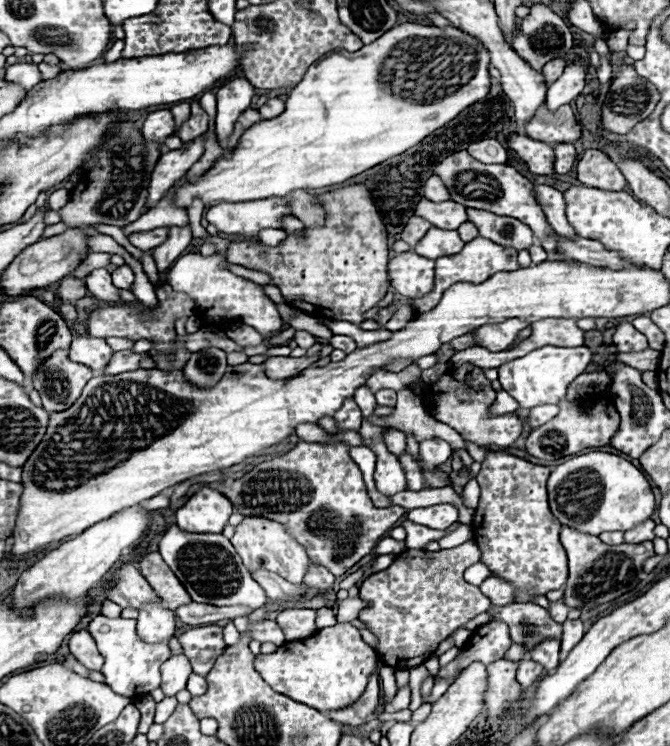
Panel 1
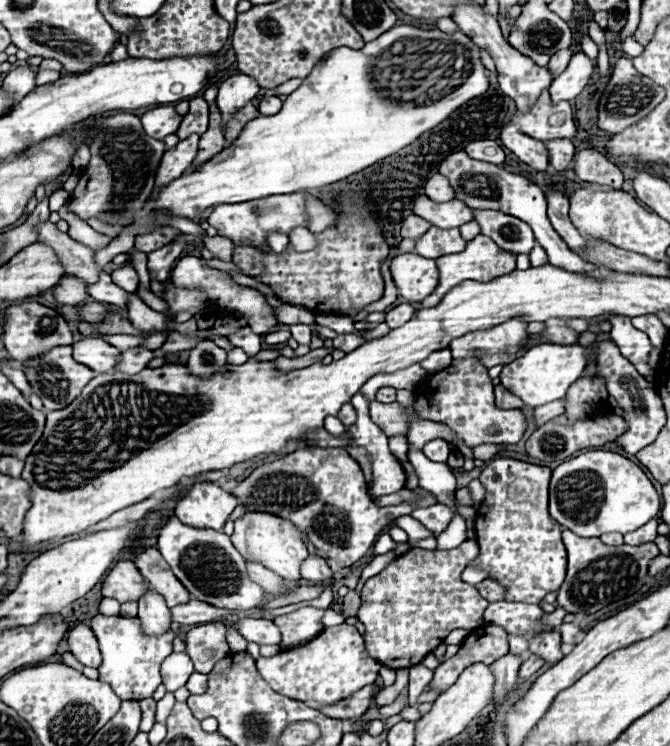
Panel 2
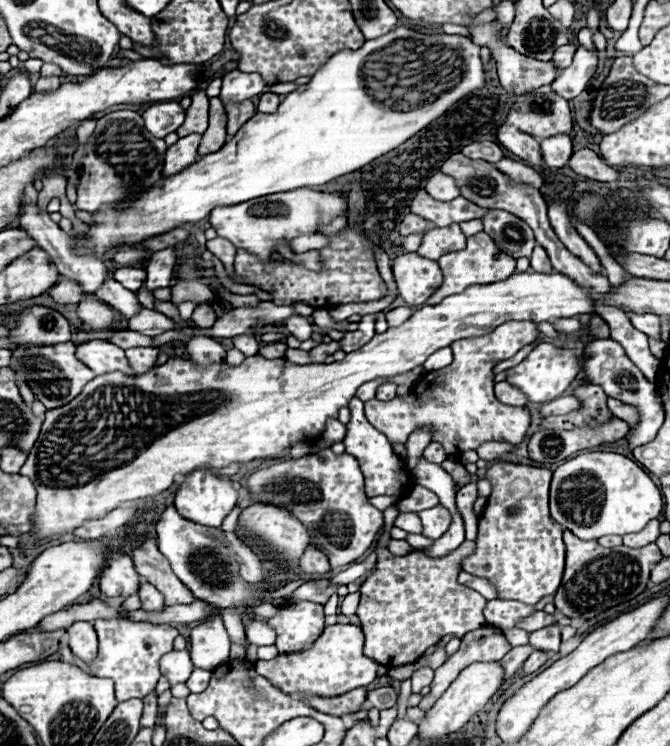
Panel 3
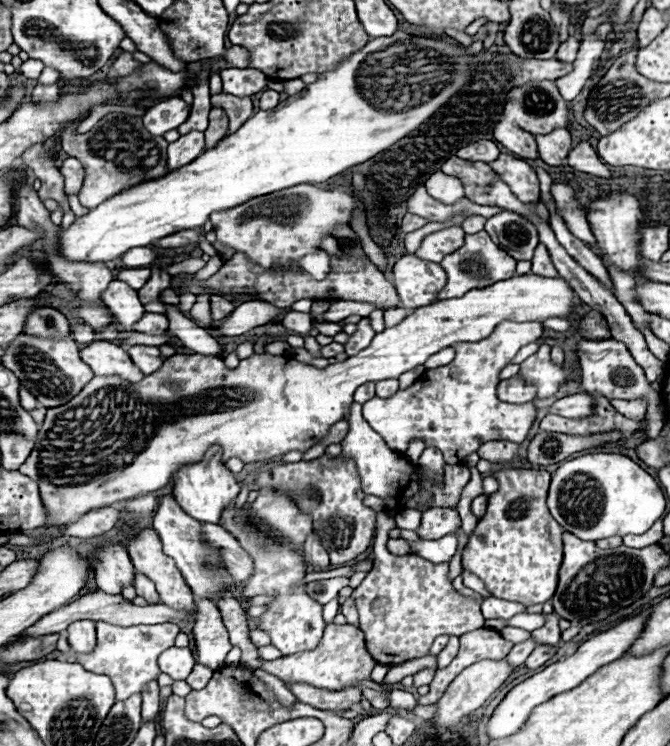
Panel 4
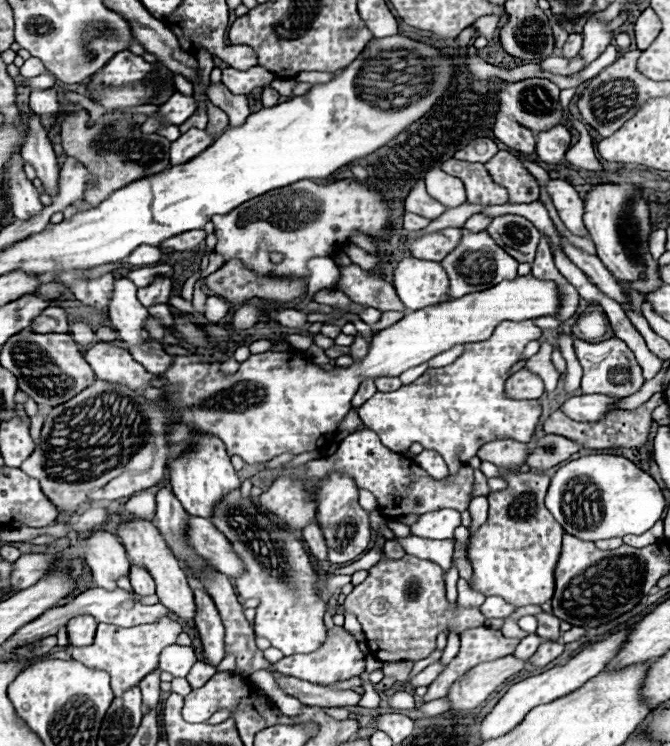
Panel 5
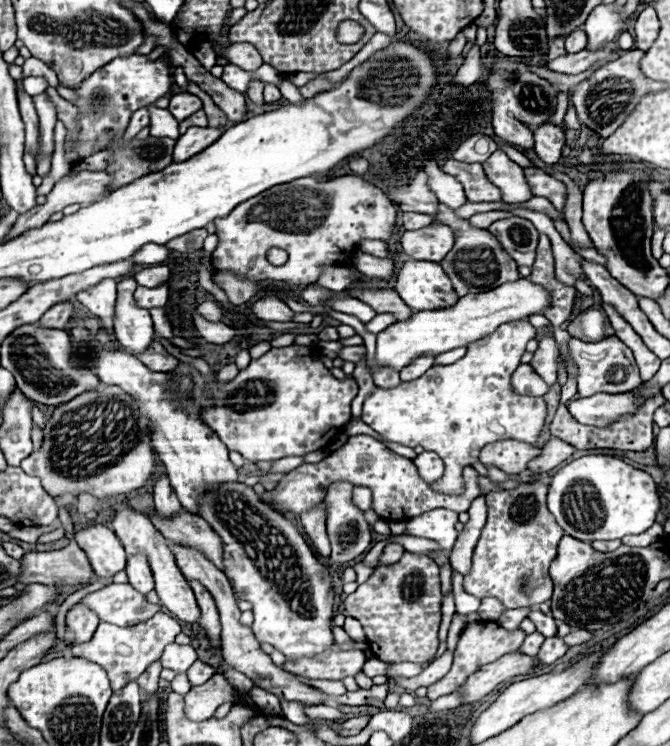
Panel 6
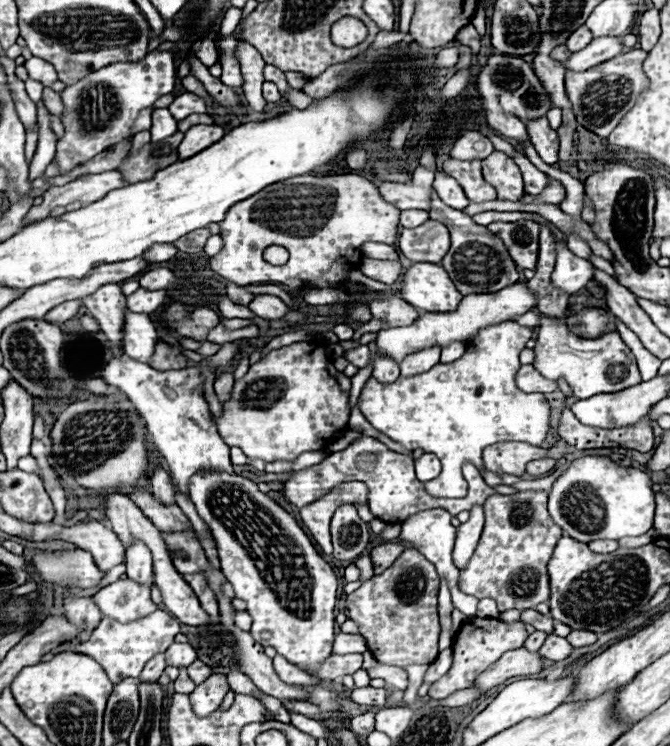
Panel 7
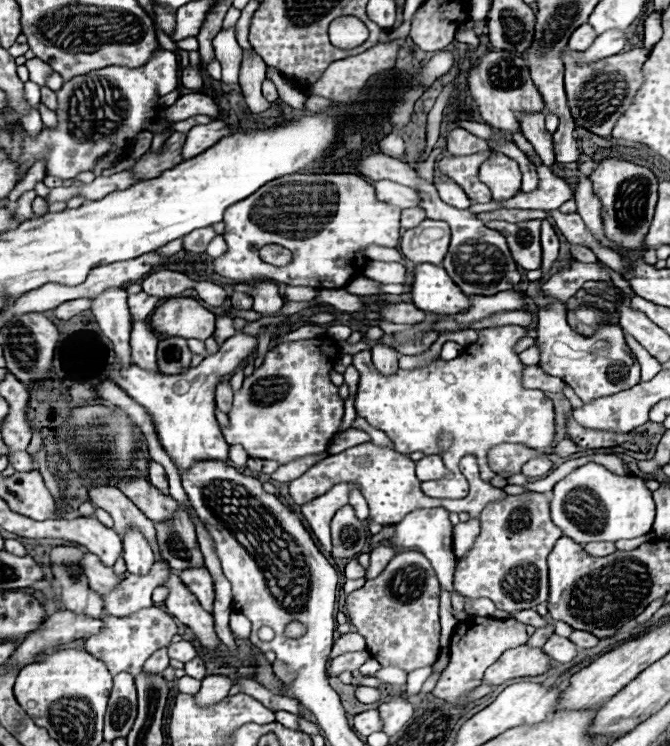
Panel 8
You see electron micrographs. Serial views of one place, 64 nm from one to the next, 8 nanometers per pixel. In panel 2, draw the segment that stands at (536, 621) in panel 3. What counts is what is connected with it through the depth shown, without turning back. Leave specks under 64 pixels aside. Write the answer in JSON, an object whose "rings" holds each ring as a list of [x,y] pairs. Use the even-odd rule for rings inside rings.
{"rings":[[[556,608],[556,612],[552,614],[542,614],[542,624],[544,626],[550,626],[550,628],[556,628],[562,624],[562,618],[566,616],[566,612],[560,612],[562,608]]]}

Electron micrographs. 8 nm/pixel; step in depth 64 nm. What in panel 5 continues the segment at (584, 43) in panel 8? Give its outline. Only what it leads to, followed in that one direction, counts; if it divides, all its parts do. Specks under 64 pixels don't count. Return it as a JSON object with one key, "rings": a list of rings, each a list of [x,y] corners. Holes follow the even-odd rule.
{"rings":[[[570,34],[566,44],[564,44],[564,48],[562,48],[562,56],[574,58],[582,50],[582,40],[584,40],[582,34]]]}

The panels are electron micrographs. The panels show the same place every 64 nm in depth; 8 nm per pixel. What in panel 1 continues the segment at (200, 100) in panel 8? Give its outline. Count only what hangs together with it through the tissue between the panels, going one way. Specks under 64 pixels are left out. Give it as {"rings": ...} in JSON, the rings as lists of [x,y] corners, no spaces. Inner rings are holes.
{"rings":[[[156,110],[156,112],[150,112],[144,120],[144,126],[142,126],[142,134],[146,140],[154,140],[154,142],[164,142],[162,138],[174,134],[174,116],[170,110]]]}

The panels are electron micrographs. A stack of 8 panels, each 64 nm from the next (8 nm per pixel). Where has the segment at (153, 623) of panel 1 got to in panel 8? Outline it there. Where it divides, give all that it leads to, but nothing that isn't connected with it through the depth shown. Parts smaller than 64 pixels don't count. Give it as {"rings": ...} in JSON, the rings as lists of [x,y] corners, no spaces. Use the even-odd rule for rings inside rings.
{"rings":[[[130,526],[122,538],[122,544],[124,544],[124,560],[128,566],[128,572],[140,574],[140,576],[148,574],[156,558],[144,534],[138,528],[134,530],[134,526]]]}

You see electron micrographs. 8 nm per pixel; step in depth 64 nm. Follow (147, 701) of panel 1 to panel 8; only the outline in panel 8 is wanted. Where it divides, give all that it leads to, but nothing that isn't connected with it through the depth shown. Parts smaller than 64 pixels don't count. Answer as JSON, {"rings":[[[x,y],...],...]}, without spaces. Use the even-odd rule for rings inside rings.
{"rings":[[[166,648],[156,650],[156,652],[146,660],[146,664],[144,664],[144,670],[146,670],[146,672],[154,672],[154,674],[158,674],[158,672],[162,672],[162,670],[166,670],[166,668],[168,668]]]}

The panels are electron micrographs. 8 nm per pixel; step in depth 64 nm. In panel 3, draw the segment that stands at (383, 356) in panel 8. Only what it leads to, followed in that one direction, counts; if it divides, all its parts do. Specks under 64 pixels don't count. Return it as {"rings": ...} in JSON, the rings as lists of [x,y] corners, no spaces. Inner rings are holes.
{"rings":[[[384,382],[384,384],[380,384],[378,386],[378,390],[376,390],[376,398],[378,400],[392,400],[394,396],[396,396],[396,384],[394,382]]]}

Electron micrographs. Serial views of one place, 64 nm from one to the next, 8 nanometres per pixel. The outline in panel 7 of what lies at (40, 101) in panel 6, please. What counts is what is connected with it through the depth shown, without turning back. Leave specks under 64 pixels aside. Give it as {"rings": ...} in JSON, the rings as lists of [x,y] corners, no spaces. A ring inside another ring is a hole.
{"rings":[[[38,102],[38,122],[40,122],[40,140],[38,150],[30,162],[30,176],[28,176],[30,182],[44,176],[44,170],[52,162],[56,152],[56,138],[54,132],[50,130],[50,112],[42,106],[42,102]]]}

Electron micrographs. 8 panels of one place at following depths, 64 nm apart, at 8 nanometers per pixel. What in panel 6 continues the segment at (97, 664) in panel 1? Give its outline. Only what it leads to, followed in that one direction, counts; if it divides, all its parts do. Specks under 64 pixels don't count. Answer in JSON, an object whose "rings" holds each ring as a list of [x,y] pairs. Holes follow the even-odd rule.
{"rings":[[[74,604],[66,614],[66,624],[74,632],[74,638],[78,644],[92,638],[98,622],[100,622],[98,614],[84,604]]]}

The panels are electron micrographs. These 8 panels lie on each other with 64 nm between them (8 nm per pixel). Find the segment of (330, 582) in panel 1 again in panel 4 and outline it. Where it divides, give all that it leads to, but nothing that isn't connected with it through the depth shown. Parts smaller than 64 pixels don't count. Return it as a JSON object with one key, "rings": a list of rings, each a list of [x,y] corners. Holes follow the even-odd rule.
{"rings":[[[310,532],[306,536],[306,542],[304,542],[304,558],[306,558],[306,564],[308,566],[314,566],[314,568],[326,568],[330,562],[328,562],[328,552],[324,550],[320,538],[316,532]]]}

